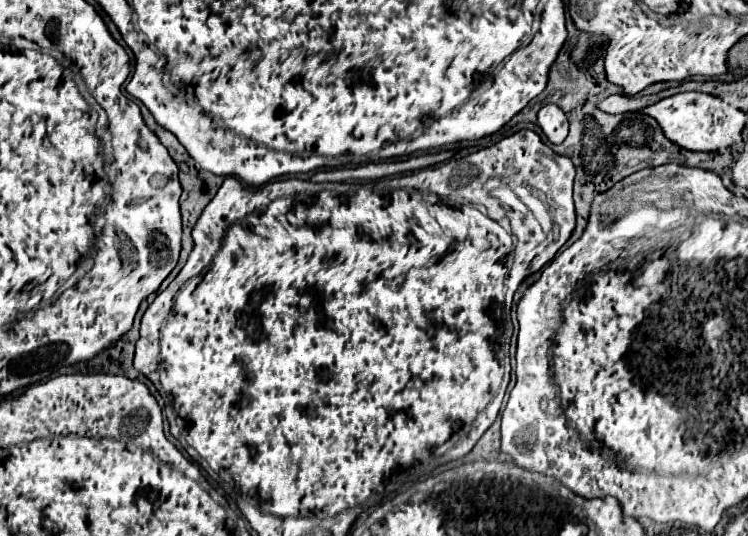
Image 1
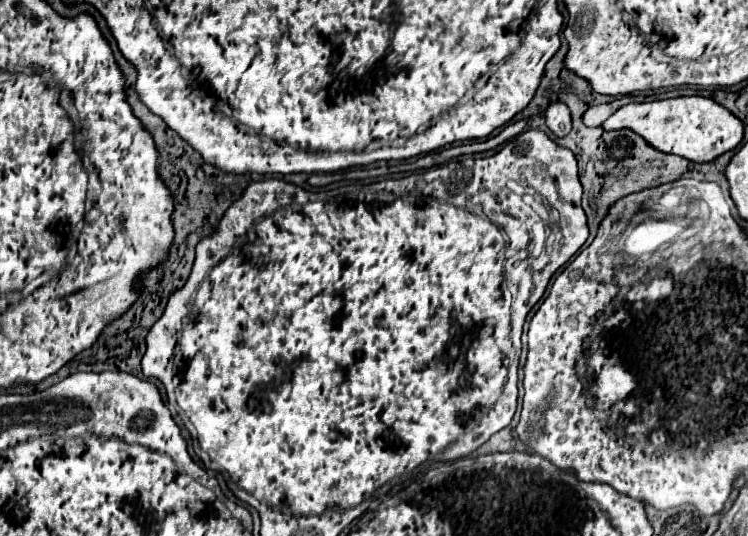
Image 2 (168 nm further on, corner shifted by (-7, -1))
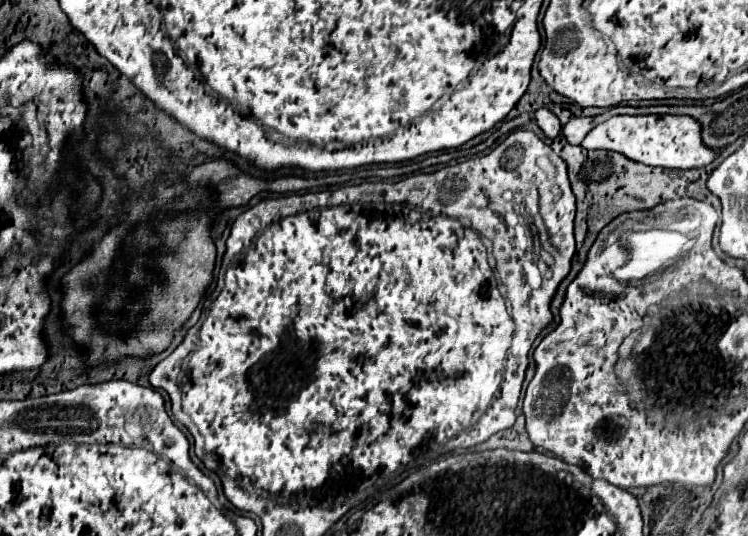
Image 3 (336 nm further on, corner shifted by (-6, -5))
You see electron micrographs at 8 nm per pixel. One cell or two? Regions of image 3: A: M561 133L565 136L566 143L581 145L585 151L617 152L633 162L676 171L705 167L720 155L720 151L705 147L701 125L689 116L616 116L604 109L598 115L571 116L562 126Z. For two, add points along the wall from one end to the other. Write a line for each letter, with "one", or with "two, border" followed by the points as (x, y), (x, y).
A: two, border (612, 117), (598, 123), (579, 142), (580, 144)

